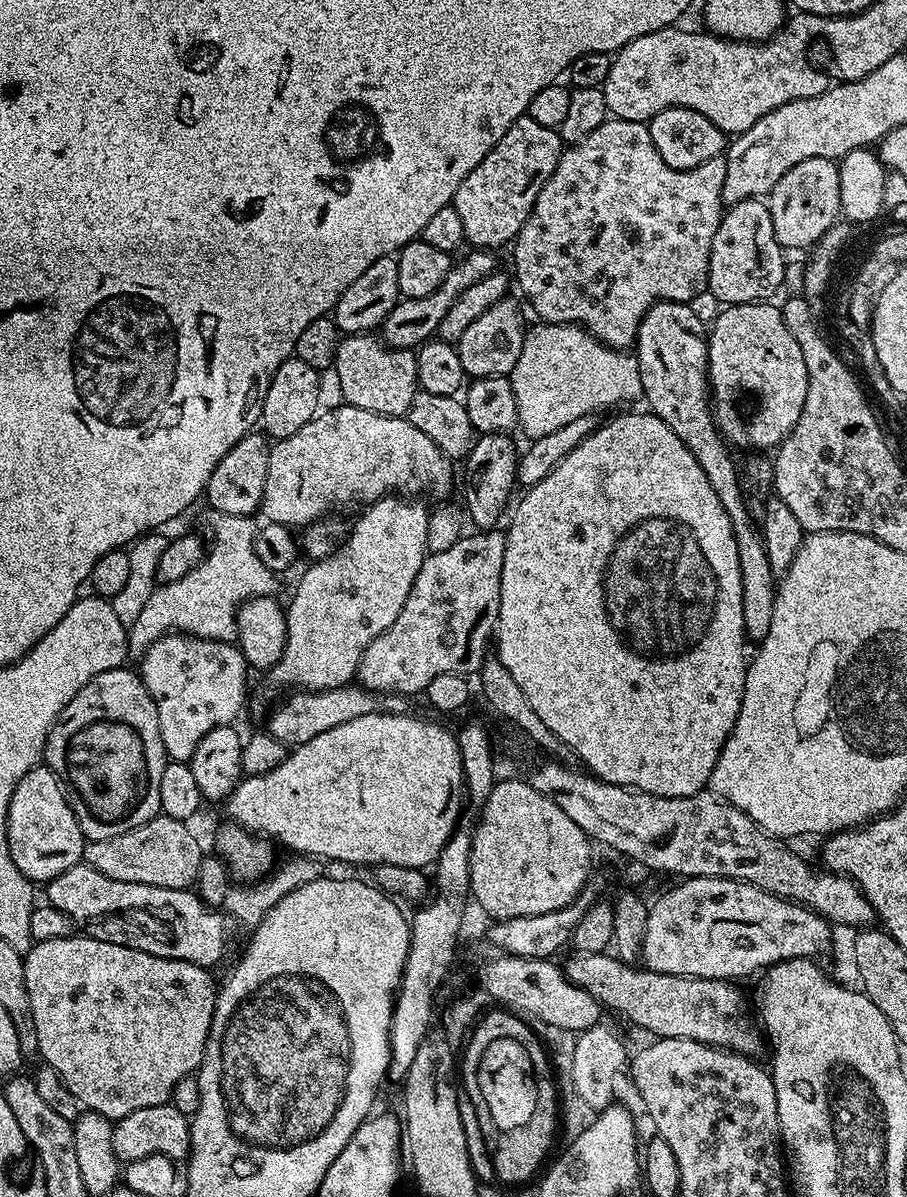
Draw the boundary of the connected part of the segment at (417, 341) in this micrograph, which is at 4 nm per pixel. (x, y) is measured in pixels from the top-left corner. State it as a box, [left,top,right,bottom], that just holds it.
[378,250,498,350]

